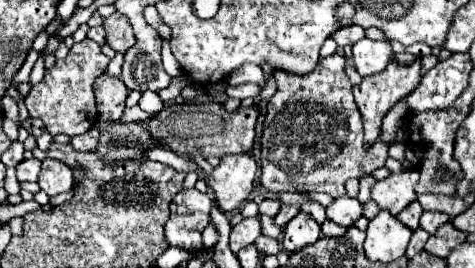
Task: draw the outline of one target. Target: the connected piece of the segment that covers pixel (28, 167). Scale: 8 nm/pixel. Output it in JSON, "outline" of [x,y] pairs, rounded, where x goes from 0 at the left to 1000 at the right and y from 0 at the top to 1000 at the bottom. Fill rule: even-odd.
{"outline":[[[59,590],[59,597],[46,597],[38,619],[34,619],[34,642],[38,642],[38,679],[76,679],[80,664],[80,642],[84,642],[84,597],[76,590]]]}

